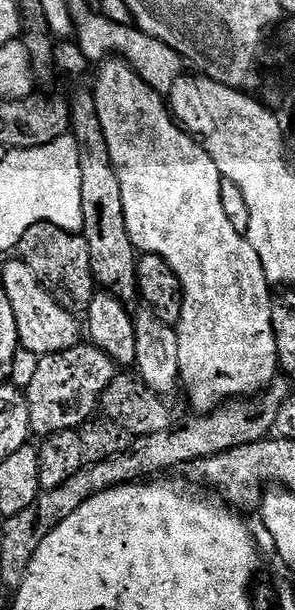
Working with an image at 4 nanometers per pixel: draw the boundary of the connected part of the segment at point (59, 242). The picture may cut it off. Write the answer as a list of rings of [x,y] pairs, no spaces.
[[[36,225],[23,235],[19,246],[20,260],[41,280],[42,287],[65,308],[68,313],[85,315],[95,294],[91,271],[91,255],[84,236],[68,233],[54,225]]]

